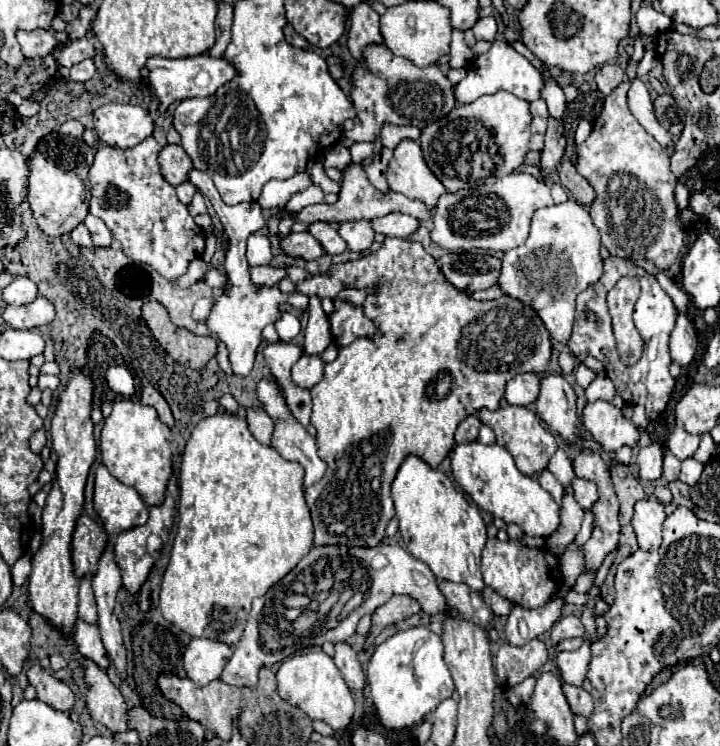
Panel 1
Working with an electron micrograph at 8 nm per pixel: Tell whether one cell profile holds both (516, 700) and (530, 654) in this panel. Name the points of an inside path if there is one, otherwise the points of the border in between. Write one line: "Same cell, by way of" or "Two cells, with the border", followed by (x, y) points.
Two cells, with the border (505, 689), (513, 688), (514, 686), (520, 684), (520, 682), (526, 680), (526, 678), (529, 678), (530, 676), (535, 676)

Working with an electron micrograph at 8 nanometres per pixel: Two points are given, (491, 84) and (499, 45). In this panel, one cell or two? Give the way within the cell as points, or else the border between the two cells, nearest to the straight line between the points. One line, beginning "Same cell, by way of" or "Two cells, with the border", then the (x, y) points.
Same cell, by way of (496, 65)

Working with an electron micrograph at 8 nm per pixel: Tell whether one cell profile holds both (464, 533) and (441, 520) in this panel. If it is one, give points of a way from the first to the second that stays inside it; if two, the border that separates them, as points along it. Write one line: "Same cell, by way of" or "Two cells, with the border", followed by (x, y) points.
Same cell, by way of (456, 535)

